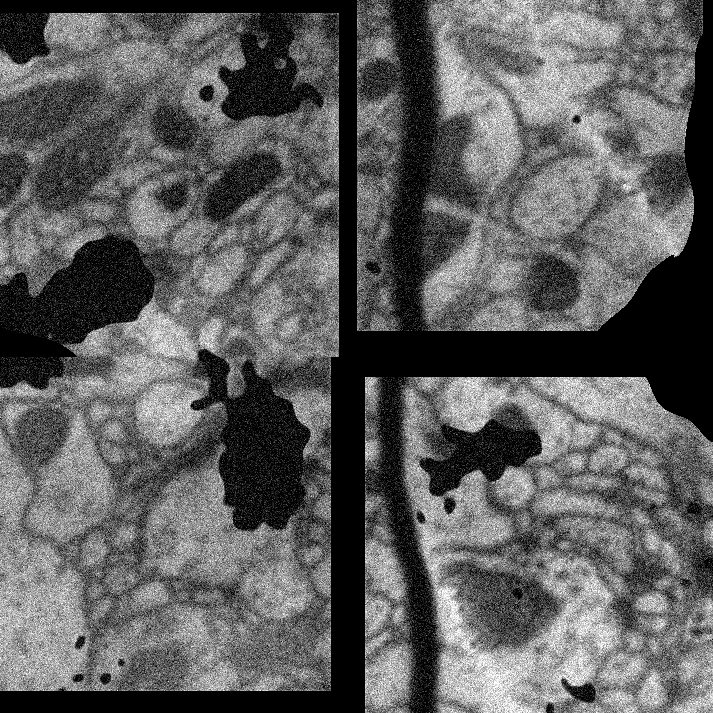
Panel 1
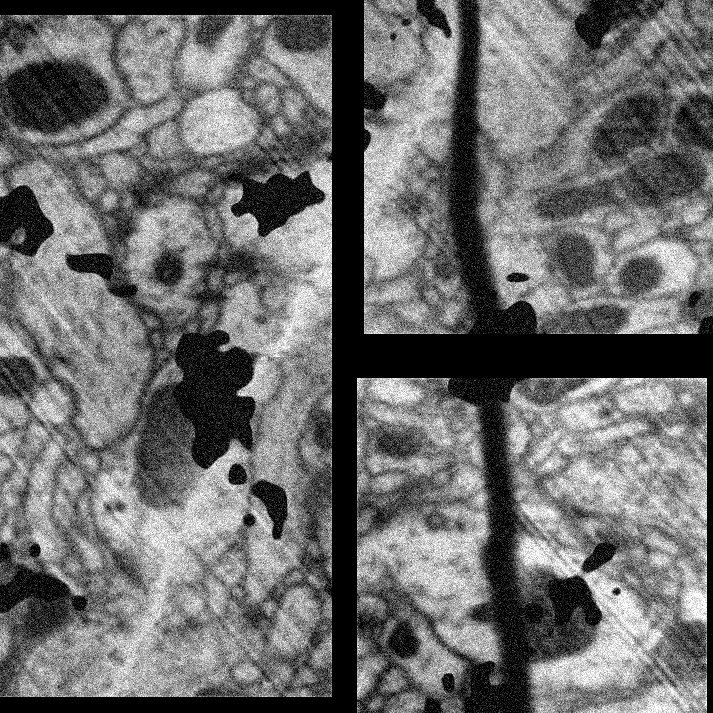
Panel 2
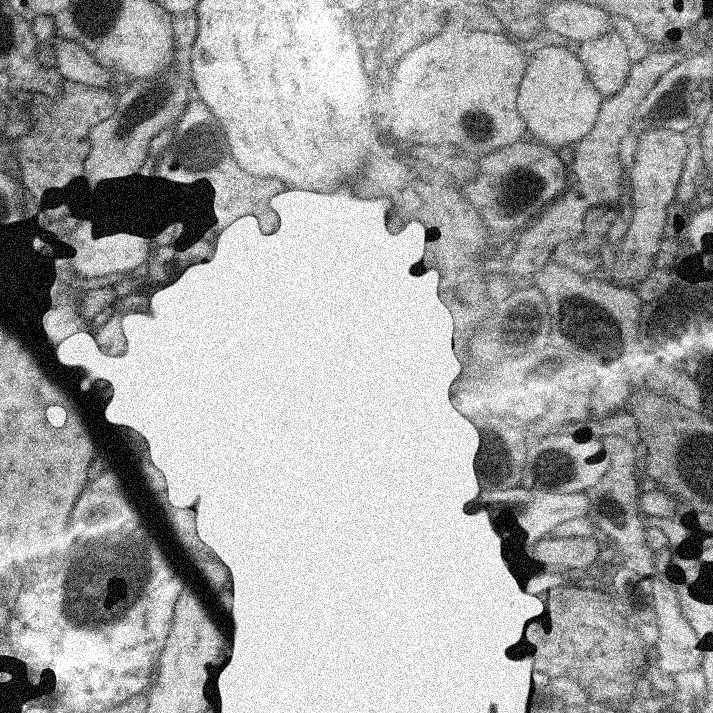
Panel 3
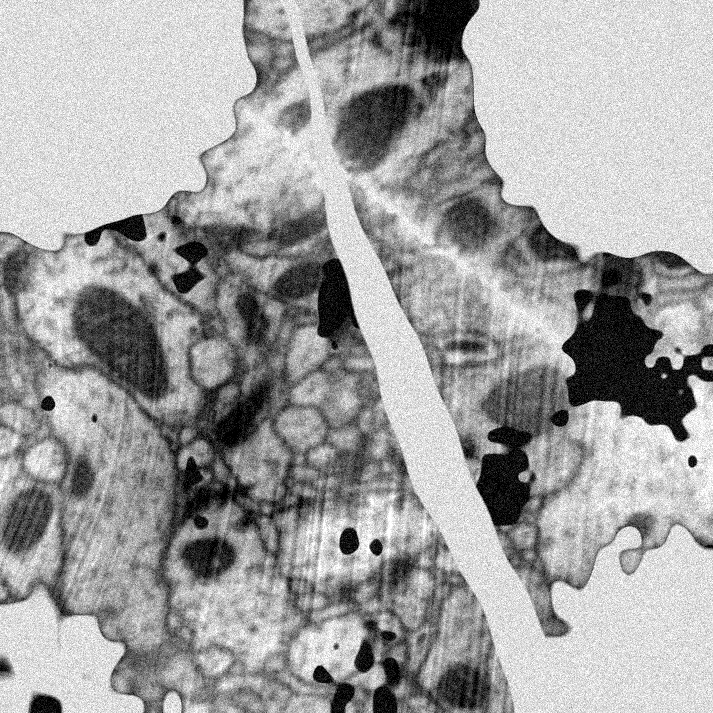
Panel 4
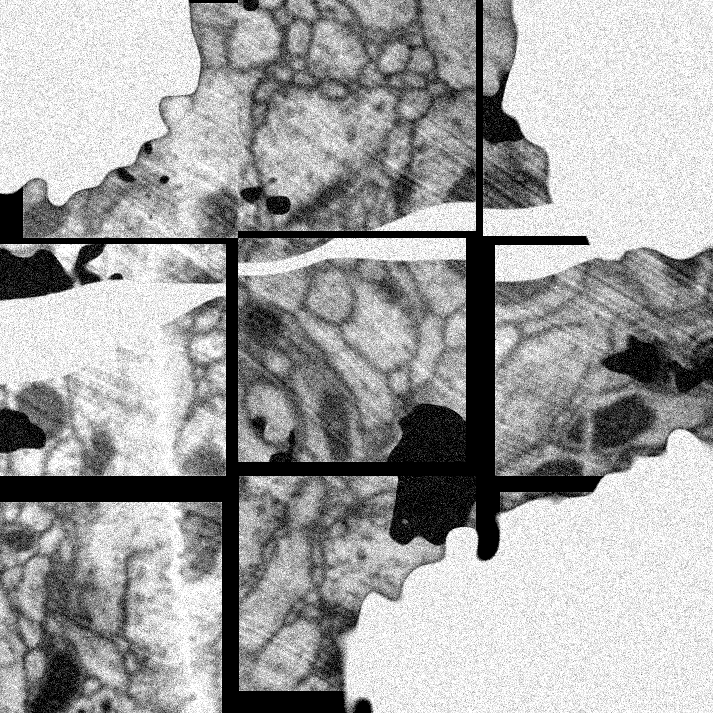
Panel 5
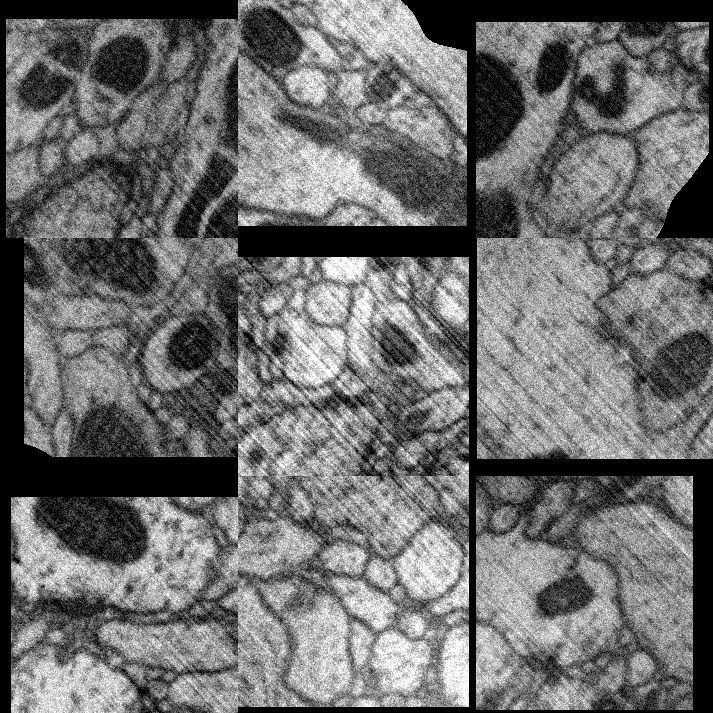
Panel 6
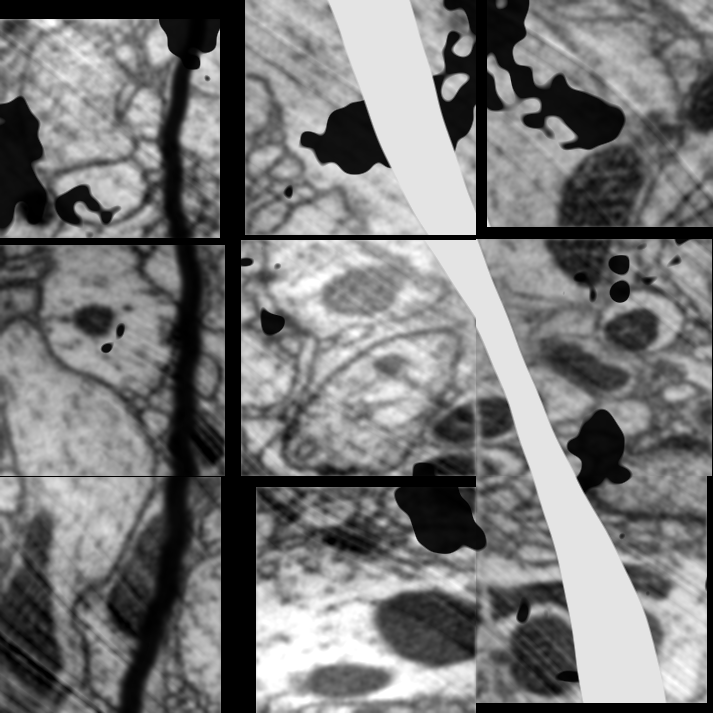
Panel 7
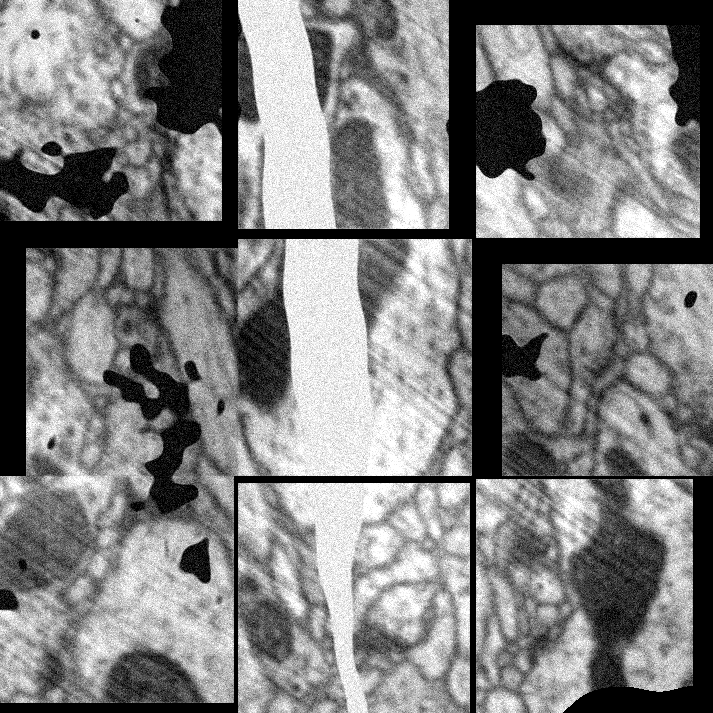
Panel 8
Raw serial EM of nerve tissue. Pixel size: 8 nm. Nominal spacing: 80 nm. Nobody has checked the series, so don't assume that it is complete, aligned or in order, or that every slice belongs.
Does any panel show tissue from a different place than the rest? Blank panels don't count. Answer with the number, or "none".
8

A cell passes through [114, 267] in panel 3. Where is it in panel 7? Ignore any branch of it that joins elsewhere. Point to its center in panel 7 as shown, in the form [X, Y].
[104, 194]

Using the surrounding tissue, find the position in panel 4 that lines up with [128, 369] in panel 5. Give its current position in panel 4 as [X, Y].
[117, 518]

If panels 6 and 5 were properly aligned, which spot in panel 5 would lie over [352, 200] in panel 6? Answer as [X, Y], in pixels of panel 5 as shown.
[128, 571]

